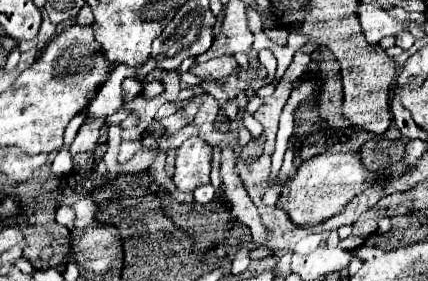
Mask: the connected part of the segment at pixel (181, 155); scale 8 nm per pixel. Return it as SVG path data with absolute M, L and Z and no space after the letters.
M200 137L184 141L176 149L172 181L176 189L184 193L194 193L198 185L210 183L210 145Z

